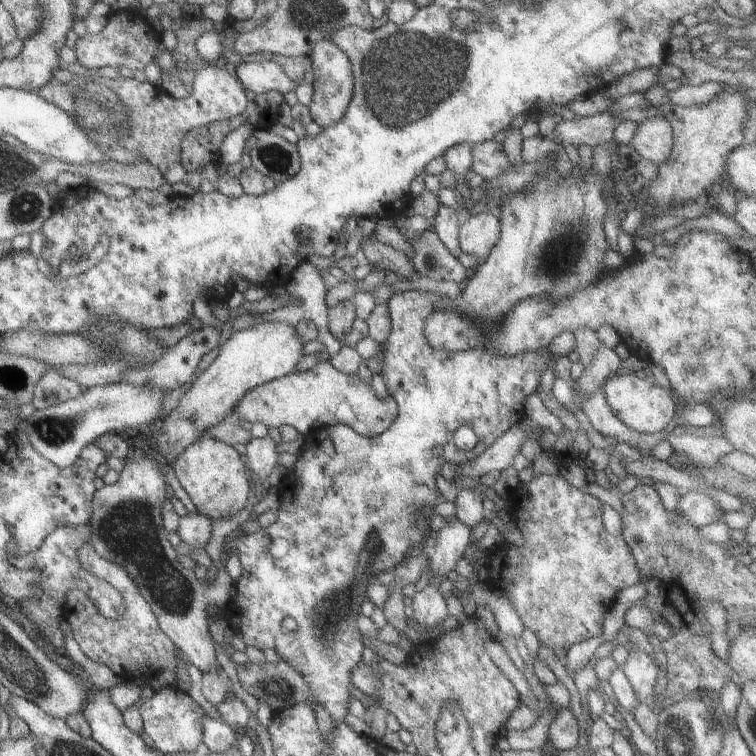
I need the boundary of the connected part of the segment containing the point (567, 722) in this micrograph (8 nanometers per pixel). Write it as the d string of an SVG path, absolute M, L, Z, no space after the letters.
M559 708L558 716L549 728L548 745L555 751L571 750L579 742L578 723L568 708Z

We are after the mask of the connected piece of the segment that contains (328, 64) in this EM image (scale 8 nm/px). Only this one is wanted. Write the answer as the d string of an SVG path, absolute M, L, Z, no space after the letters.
M321 40L312 48L310 52L311 72L315 76L314 98L307 106L309 113L307 120L312 120L318 126L330 126L342 120L352 94L354 94L354 80L352 76L352 67L350 59L336 44L332 44L329 40Z

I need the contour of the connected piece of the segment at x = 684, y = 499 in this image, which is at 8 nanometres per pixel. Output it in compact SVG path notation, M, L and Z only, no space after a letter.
M687 490L681 494L676 509L684 516L686 522L703 527L713 522L724 521L726 511L721 507L708 494Z

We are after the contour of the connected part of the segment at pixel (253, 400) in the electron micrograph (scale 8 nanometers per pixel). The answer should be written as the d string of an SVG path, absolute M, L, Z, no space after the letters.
M320 361L306 372L294 371L286 376L265 382L256 388L252 388L246 392L246 396L238 402L236 408L230 412L230 417L226 420L233 420L234 422L262 422L268 426L290 425L296 428L300 434L307 436L309 432L322 426L332 426L333 424L345 424L349 426L354 432L358 434L373 437L382 434L396 417L398 416L399 405L390 398L380 399L377 397L372 384L369 382L362 382L357 372L354 374L344 374L336 370L329 361Z

